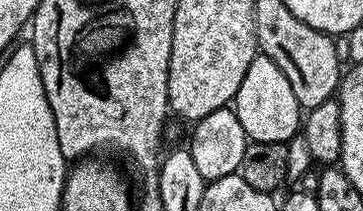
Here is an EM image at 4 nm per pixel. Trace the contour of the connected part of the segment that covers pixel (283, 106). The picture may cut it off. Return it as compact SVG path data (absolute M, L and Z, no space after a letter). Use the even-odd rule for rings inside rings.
M257 53L254 61L250 61L250 69L246 69L242 85L238 85L234 110L238 121L242 121L244 134L253 143L288 143L295 135L301 134L302 108L298 97L294 97L286 73L282 73L282 69L263 53Z

